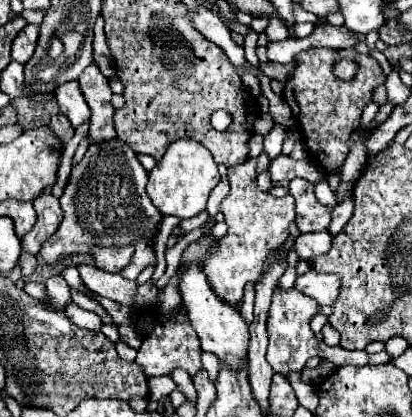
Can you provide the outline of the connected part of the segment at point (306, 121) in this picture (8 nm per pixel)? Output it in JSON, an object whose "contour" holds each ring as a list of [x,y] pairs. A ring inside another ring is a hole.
{"contour":[[[308,49],[300,57],[296,57],[300,69],[294,71],[292,79],[286,81],[284,85],[284,101],[290,105],[298,127],[304,135],[304,143],[308,147],[310,157],[326,171],[336,169],[344,163],[348,149],[346,141],[354,129],[360,127],[360,113],[372,99],[372,93],[378,85],[384,83],[386,75],[378,61],[370,55],[360,55],[352,49]],[[348,57],[356,63],[356,75],[350,81],[338,79],[334,75],[334,65],[342,59]]]}

